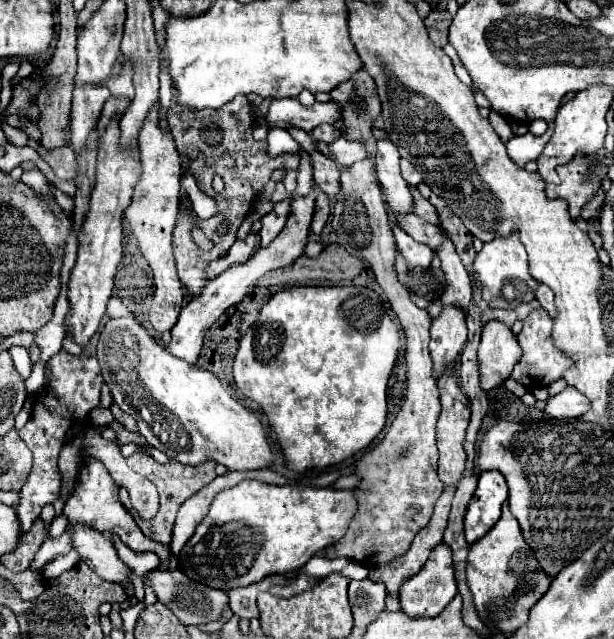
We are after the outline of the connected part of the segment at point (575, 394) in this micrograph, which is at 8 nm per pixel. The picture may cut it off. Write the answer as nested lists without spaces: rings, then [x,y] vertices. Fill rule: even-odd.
[[[574,386],[564,388],[558,396],[548,398],[546,414],[552,418],[578,418],[590,410],[590,400]]]

